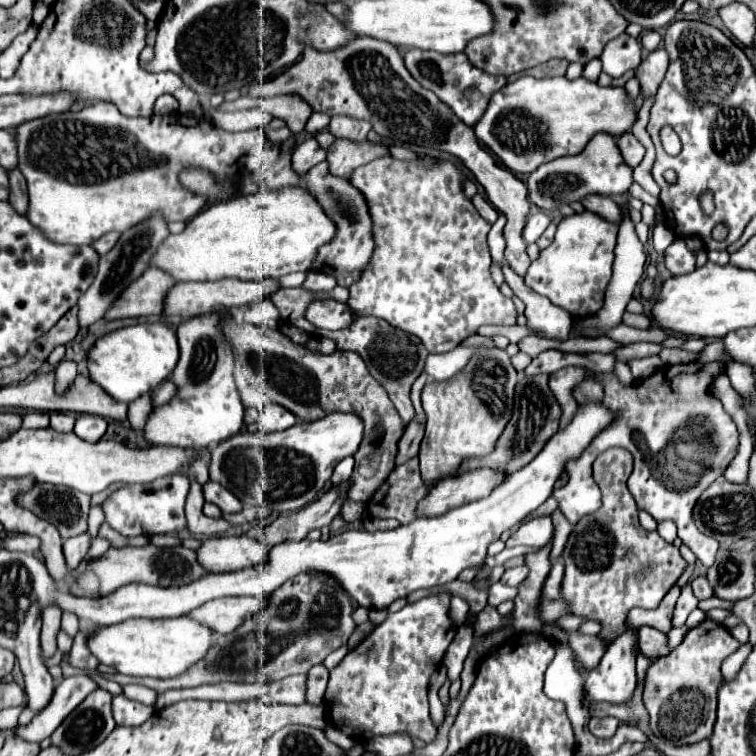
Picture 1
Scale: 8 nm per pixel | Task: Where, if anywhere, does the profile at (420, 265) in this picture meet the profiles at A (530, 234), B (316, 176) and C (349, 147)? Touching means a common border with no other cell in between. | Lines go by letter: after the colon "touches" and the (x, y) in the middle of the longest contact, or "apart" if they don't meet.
A: apart
B: touches (371, 229)
C: touches (367, 162)

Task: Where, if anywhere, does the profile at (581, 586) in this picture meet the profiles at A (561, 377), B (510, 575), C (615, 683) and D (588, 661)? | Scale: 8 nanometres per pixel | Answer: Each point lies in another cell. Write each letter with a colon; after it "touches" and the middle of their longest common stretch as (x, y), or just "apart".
A: touches (599, 487)
B: apart
C: touches (618, 636)
D: touches (603, 638)

